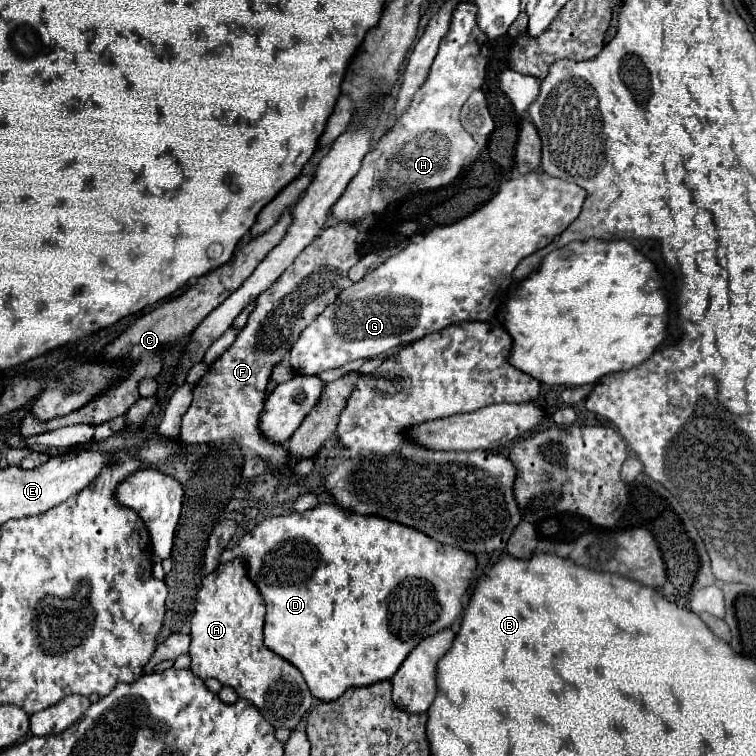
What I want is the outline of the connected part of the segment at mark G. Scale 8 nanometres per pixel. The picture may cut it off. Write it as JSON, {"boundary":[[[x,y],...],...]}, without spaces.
{"boundary":[[[530,172],[502,182],[498,194],[484,208],[450,226],[435,226],[418,237],[408,238],[400,245],[398,254],[390,256],[384,264],[370,270],[360,282],[340,292],[336,302],[326,306],[326,310],[300,334],[300,340],[290,350],[290,366],[296,374],[320,374],[358,358],[392,354],[394,350],[452,324],[466,320],[490,322],[506,298],[504,278],[508,294],[508,288],[514,282],[512,270],[526,256],[548,246],[556,234],[562,234],[568,224],[578,218],[584,196],[586,192],[580,186],[552,178],[544,172]]]}

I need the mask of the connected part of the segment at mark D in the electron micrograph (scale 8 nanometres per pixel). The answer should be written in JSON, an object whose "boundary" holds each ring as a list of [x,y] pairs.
{"boundary":[[[318,504],[316,508],[306,510],[302,514],[292,512],[286,516],[270,516],[270,518],[262,520],[256,526],[256,530],[252,530],[248,534],[232,550],[236,552],[234,558],[244,558],[246,564],[250,564],[250,570],[248,570],[250,578],[256,586],[260,586],[260,592],[264,596],[264,602],[266,602],[264,644],[268,648],[272,648],[276,654],[280,654],[282,658],[286,658],[288,662],[292,662],[302,672],[312,696],[326,700],[326,702],[342,696],[342,692],[350,686],[368,686],[368,684],[374,684],[380,680],[390,680],[396,674],[396,670],[400,668],[402,660],[410,654],[410,650],[414,646],[418,646],[418,642],[422,638],[432,636],[444,628],[450,628],[456,622],[458,612],[462,614],[462,598],[468,592],[474,572],[478,568],[476,556],[466,550],[436,544],[436,540],[432,540],[424,532],[404,526],[404,524],[396,524],[396,522],[380,518],[380,516],[364,516],[364,514],[356,514],[350,510],[346,512],[344,508],[340,508],[340,504]]]}

